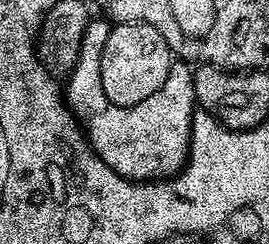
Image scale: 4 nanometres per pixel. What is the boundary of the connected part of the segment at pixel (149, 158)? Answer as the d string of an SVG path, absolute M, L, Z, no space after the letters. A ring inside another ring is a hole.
M100 19L89 21L83 34L79 60L64 85L63 99L77 117L97 157L107 162L115 174L134 182L168 180L181 171L189 156L189 138L193 135L191 122L197 102L193 89L193 68L185 62L173 62L166 81L155 94L130 108L117 106L103 92L100 78L100 58L106 33L111 28L108 19Z

